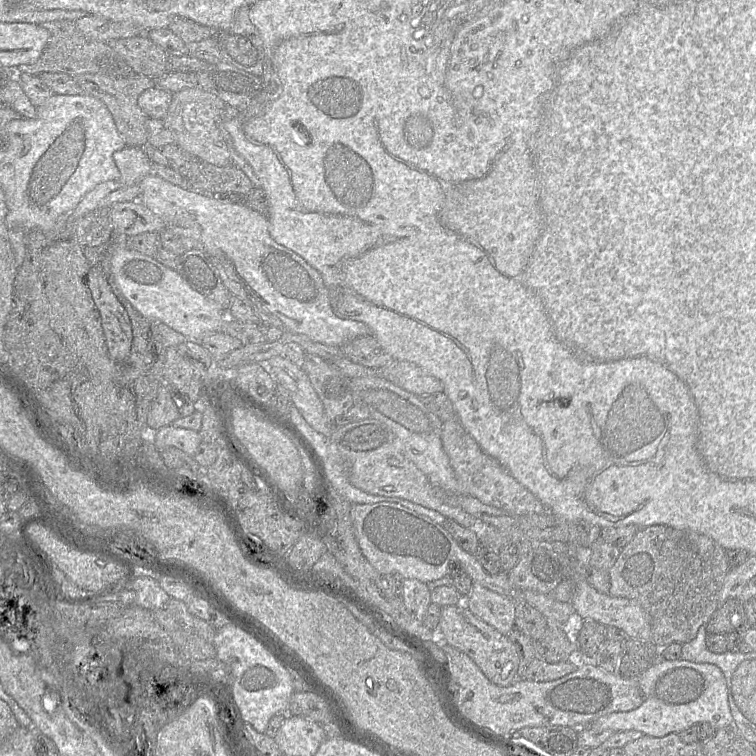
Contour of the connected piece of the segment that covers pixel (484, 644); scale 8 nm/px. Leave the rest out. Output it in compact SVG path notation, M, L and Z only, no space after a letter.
M463 603L442 607L438 625L438 639L468 655L484 675L498 686L510 686L518 678L520 658L516 647L493 626L475 616Z

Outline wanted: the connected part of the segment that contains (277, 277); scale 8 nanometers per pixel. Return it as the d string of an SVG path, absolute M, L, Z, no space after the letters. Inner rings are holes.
M153 174L144 177L138 185L140 187L138 200L159 216L166 223L166 228L170 228L180 237L190 237L199 242L201 249L213 259L217 259L232 280L239 282L251 296L263 304L266 310L283 322L284 331L303 334L313 341L338 347L358 336L371 335L370 328L364 322L340 318L334 313L329 291L319 271L300 255L278 244L271 237L266 215L244 204L220 202L212 197L213 194L182 189Z

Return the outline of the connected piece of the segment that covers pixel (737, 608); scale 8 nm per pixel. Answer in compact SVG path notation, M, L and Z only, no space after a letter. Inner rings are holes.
M738 598L727 600L715 611L706 628L708 634L745 633L750 625L744 603Z

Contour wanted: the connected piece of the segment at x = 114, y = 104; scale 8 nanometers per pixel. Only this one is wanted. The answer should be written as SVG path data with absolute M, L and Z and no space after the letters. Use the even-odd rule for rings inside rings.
M82 74L73 78L84 94L93 96L105 104L126 146L145 147L148 145L146 123L149 117L138 106L138 97L145 90L155 87L153 79L139 74L127 78L117 78L103 74Z

